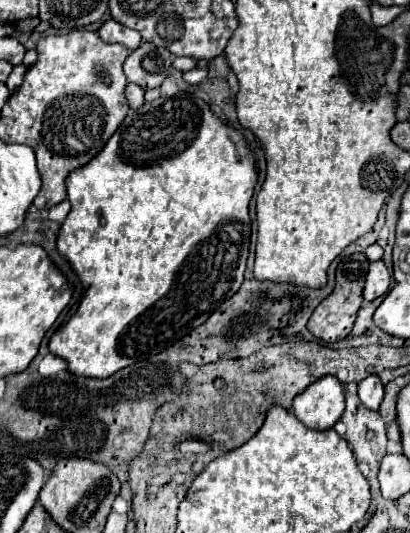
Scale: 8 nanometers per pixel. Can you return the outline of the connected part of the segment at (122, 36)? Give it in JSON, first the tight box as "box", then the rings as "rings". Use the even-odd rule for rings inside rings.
{"box":[98,18,142,50],"rings":[[[112,18],[102,24],[98,34],[104,42],[118,42],[118,44],[124,44],[128,50],[136,50],[142,42],[142,36],[136,30],[126,28],[126,26],[122,26],[120,22],[116,22]]]}

